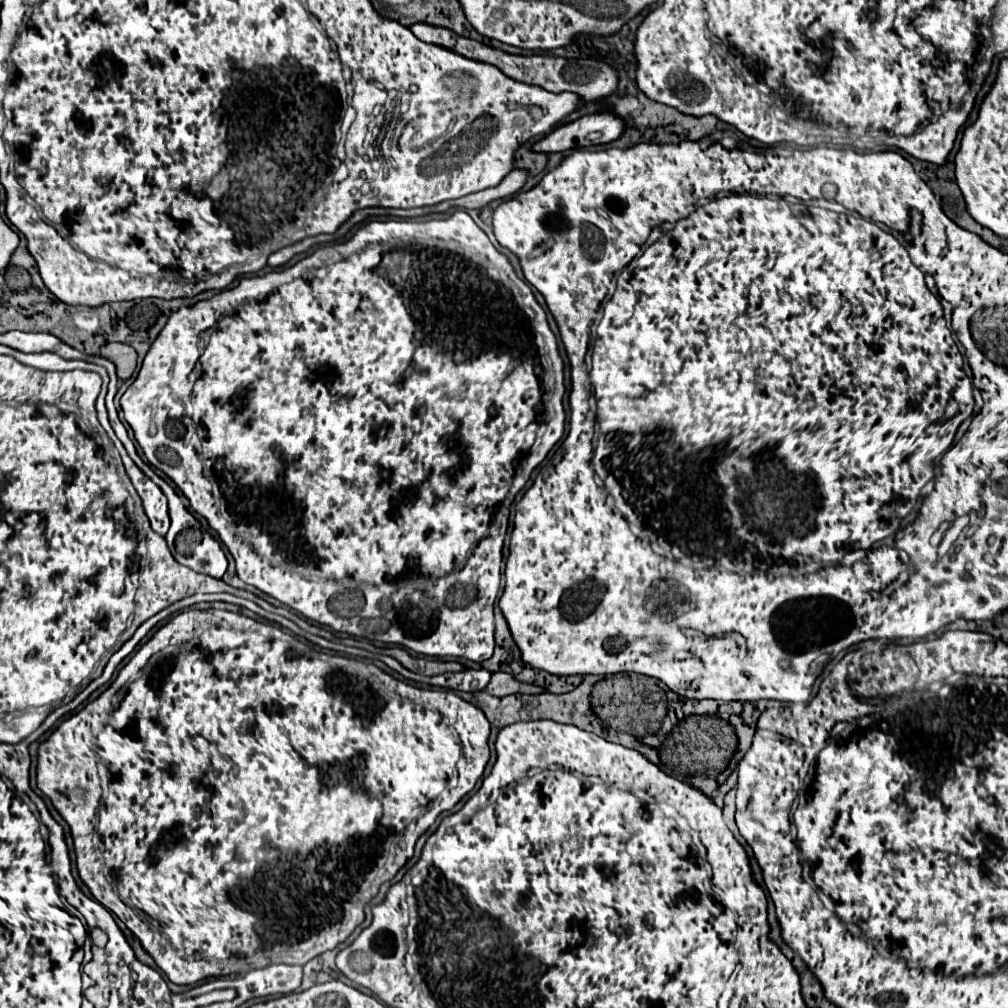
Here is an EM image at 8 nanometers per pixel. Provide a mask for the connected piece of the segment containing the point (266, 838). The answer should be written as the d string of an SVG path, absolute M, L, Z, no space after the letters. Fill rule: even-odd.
M189 609L183 611L179 615L175 615L167 625L163 625L133 657L131 661L119 671L117 679L89 705L85 705L79 713L71 715L69 719L65 719L47 741L43 741L39 745L39 761L37 761L37 787L51 799L53 807L59 811L59 815L67 821L67 825L71 827L71 837L73 837L73 847L75 847L75 865L77 865L77 873L81 877L81 881L89 887L91 895L111 913L115 913L125 925L127 929L141 941L143 949L155 959L155 963L159 965L159 969L169 977L169 981L177 983L177 985L195 985L207 977L219 977L219 975L237 975L237 973L247 973L249 969L255 967L265 967L265 965L273 965L273 963L293 963L293 965L305 965L309 959L335 949L339 943L343 943L345 939L349 939L349 935L355 931L357 925L363 923L363 907L377 895L379 891L379 873L383 873L385 867L385 881L393 879L397 875L397 871L413 857L413 849L417 839L435 823L435 819L443 813L443 811L451 811L461 797L465 797L477 783L477 779L483 775L483 769L491 757L489 751L489 721L487 717L481 713L481 709L477 709L475 705L463 701L461 697L457 697L453 691L447 688L423 689L410 685L406 681L394 678L392 675L375 667L371 661L363 663L356 658L341 657L341 655L329 655L329 653L321 653L305 647L305 643L301 639L289 633L285 633L283 629L279 629L277 625L267 625L267 623L259 623L255 619L243 617L239 613L229 613L229 611L217 611L217 609ZM97 759L99 763L107 767L107 771L111 773L111 785L109 785L109 795L103 801L101 807L101 781L97 777ZM97 813L99 813L99 825L97 825L97 837L99 843L95 847L93 837L95 837L95 823L97 823Z

